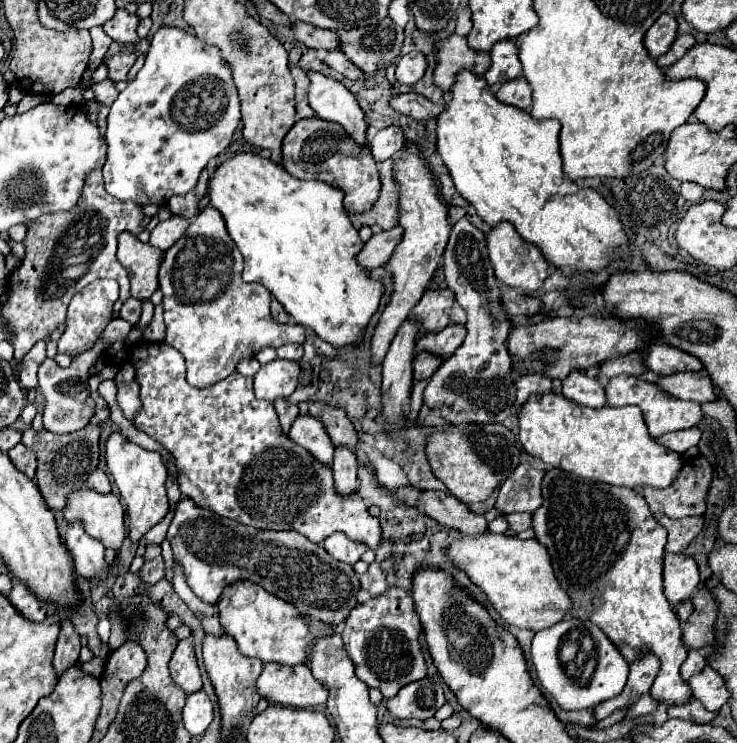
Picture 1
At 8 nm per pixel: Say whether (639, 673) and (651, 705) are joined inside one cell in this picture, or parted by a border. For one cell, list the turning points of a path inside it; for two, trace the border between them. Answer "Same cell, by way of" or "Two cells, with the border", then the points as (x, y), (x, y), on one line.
Two cells, with the border (627, 709), (630, 709), (633, 705), (635, 705), (635, 703), (639, 701), (639, 699), (644, 694), (649, 693)

